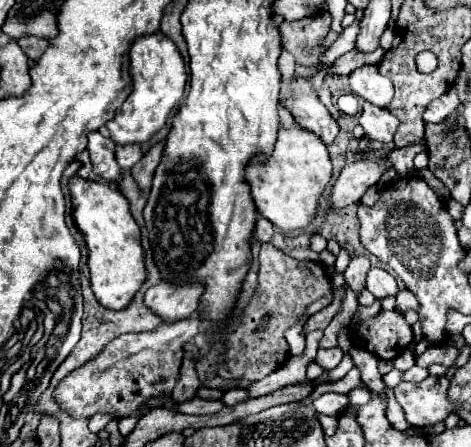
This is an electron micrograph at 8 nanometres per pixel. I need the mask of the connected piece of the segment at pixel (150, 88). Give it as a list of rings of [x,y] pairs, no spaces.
[[[162,32],[140,36],[130,48],[130,74],[134,80],[132,94],[124,100],[122,108],[108,122],[108,130],[116,144],[136,144],[136,146],[116,146],[116,160],[122,170],[130,170],[140,158],[142,150],[138,144],[148,142],[168,120],[174,106],[180,104],[186,88],[186,66],[178,46]]]

